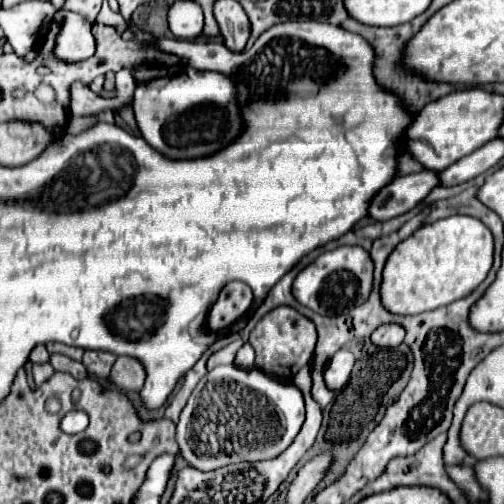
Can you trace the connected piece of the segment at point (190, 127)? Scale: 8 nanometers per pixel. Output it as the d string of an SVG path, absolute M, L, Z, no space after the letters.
M185 67L185 71L177 73L175 77L161 77L161 79L153 79L149 83L137 85L133 111L135 111L135 119L141 129L141 135L151 147L161 151L169 159L195 159L195 157L211 155L223 149L241 133L243 125L241 125L241 119L237 117L239 109L235 103L235 95L237 95L237 89L229 77L219 75L215 71L197 71L191 67Z

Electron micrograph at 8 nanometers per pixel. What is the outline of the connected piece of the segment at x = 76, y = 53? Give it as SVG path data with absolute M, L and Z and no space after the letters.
M59 11L61 33L57 39L55 55L63 61L83 61L95 55L95 39L91 35L91 23L77 13Z

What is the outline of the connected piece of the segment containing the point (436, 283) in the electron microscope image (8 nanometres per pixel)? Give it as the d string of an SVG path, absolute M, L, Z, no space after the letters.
M453 215L423 225L401 241L383 269L381 299L385 309L417 315L471 295L493 267L493 233L475 217Z

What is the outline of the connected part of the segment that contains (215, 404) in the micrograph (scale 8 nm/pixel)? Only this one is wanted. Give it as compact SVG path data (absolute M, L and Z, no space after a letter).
M221 365L209 371L191 393L177 423L177 443L181 449L181 457L189 465L201 471L211 471L231 463L241 463L241 461L253 463L277 457L293 443L303 421L305 421L303 393L293 383L281 383L259 369L245 371L235 365Z

